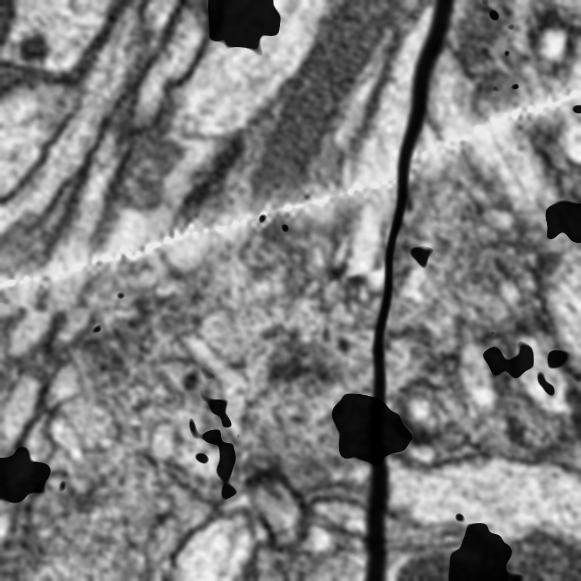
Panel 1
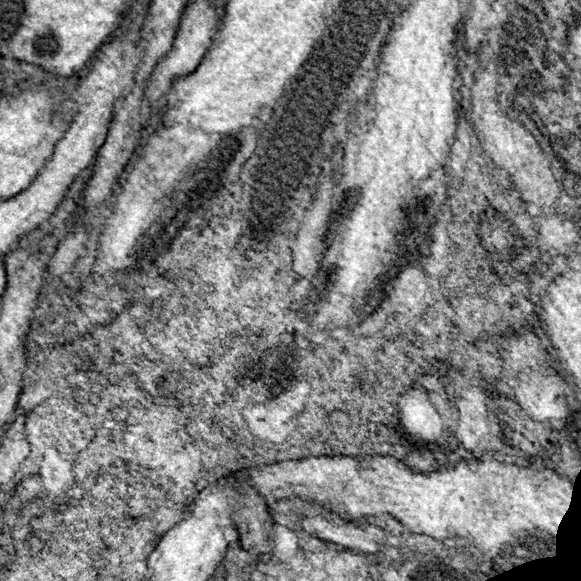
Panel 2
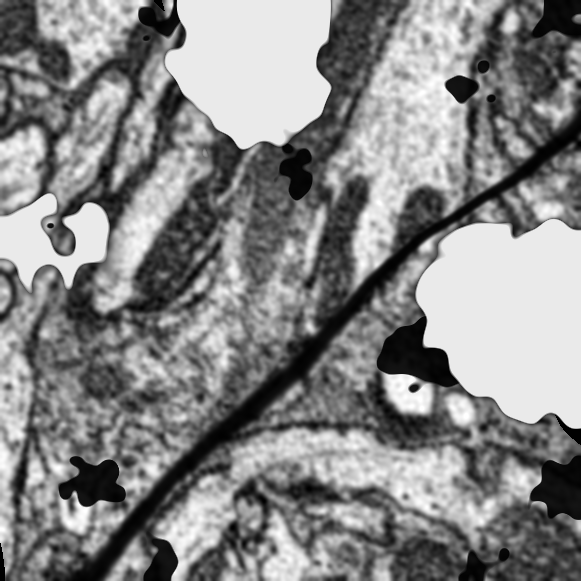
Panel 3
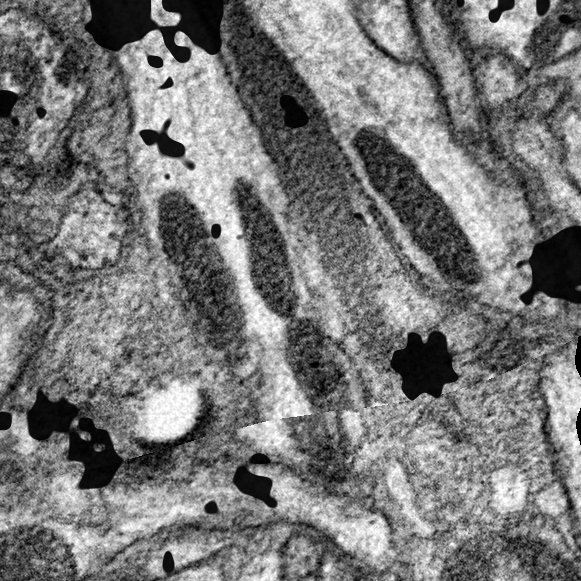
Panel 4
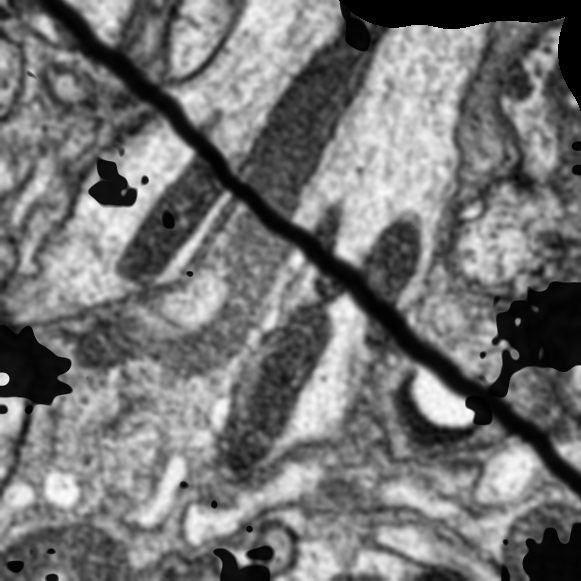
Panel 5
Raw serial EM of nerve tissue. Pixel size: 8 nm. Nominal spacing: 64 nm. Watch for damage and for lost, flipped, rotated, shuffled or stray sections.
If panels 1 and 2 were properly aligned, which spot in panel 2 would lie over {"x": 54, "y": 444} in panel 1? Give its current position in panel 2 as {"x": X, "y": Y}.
{"x": 30, "y": 446}

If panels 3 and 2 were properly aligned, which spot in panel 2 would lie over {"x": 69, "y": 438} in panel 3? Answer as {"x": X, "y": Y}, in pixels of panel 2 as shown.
{"x": 56, "y": 414}

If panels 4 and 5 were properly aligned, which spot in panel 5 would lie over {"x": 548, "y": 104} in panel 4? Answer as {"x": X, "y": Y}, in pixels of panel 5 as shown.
{"x": 61, "y": 92}

